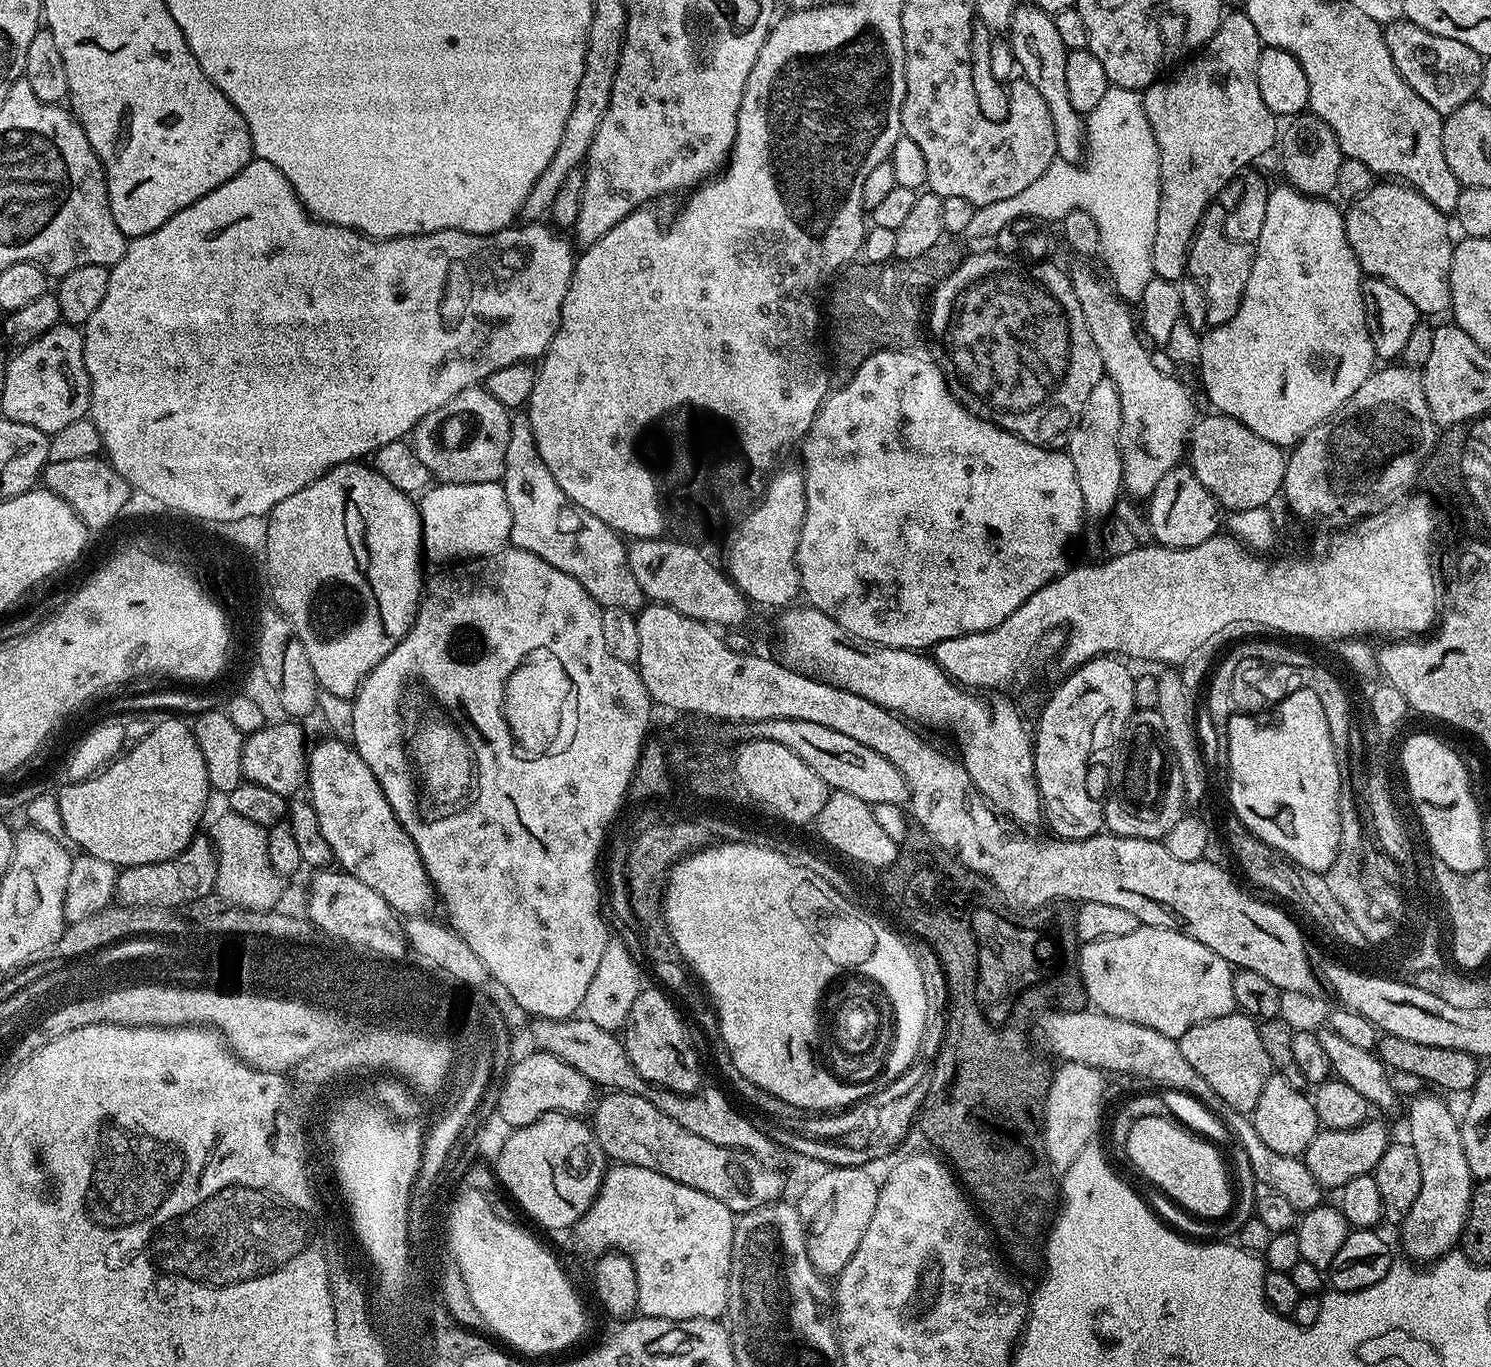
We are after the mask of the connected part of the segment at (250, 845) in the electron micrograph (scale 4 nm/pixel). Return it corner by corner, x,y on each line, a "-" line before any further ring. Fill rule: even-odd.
228,810
215,820
210,839
216,849
215,895
232,907
273,911
279,905
284,880
270,866
267,829

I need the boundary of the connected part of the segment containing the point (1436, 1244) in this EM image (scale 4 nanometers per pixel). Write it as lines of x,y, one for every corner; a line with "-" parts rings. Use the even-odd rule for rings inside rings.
1424,1095
1411,1097
1407,1136
1414,1154
1418,1154
1418,1166
1422,1166
1422,1190
1418,1190
1414,1206
1410,1206
1410,1214
1398,1225
1403,1255
1413,1262
1435,1262
1459,1245
1474,1183
1462,1151
1457,1113
1452,1113
1439,1095

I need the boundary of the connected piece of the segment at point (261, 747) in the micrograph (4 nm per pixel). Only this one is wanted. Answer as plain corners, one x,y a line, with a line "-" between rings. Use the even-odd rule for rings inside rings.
268,722
262,730
246,737
242,746
242,774
247,783
266,786
266,790
286,798
295,797
299,793
296,791
305,787
310,748
307,743
304,745
304,732
296,724
299,723

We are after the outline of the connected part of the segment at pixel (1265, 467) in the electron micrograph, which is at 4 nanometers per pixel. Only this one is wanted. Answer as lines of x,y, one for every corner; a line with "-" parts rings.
1223,414
1211,415
1201,415
1195,426
1192,427
1190,437
1192,473
1196,475
1198,482
1202,482
1202,486
1206,486
1206,490
1210,490
1210,494
1221,509
1227,510
1229,513
1271,505
1273,503
1271,500
1275,496
1277,499
1284,487
1284,475
1288,465
1285,449
1281,445
1266,442
1266,438
1258,438
1258,434
1254,434
1254,430
1242,426
1242,422
1238,422
1234,418

